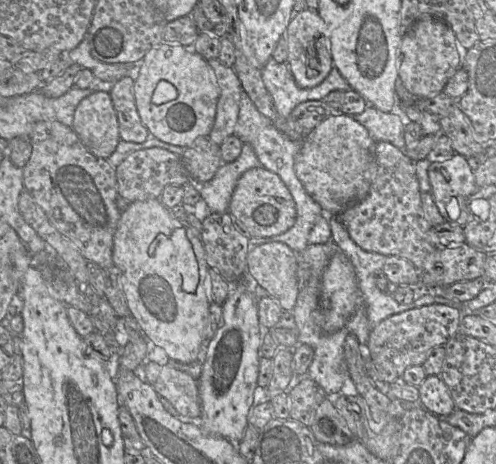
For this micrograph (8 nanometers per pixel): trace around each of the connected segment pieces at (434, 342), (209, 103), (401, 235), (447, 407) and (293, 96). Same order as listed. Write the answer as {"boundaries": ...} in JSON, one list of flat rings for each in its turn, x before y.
{"boundaries":[[[430,304,393,314,369,332,367,349,378,378,391,383,402,377,406,368,421,366,429,351,444,346,458,332,461,311,443,304]],[[161,42,149,49,142,60,133,63,138,63,133,88,136,107,142,123,151,136,187,148,198,138,209,135,215,120,220,89,205,58,196,53,192,47]],[[379,141,375,143,375,159,376,159,377,171,370,185,367,195,365,196,363,200,352,205,351,207,347,208,345,211,340,213,337,216,338,219,342,222,342,224,346,228,350,238,363,250,366,250,369,252,380,253,384,256,397,256,397,257,404,258,410,261,419,270,419,272,423,270,429,270,431,268,435,268,435,264,438,261,440,261,440,250,441,248,445,248,445,247,436,246,437,237,432,230,432,225,425,219,424,211,422,207,422,201,421,201,421,190,420,190,419,181,416,175,416,168,415,168,416,161,411,160,404,153,403,150,385,141]],[[439,375,426,376,418,390,422,407,437,416,446,417,456,409,447,385]],[[273,58,263,65,262,80,272,97,277,113,284,118,288,118,292,110,302,102,322,100,332,91,352,89,334,66,319,85,301,88,296,84,287,63,279,63]]]}

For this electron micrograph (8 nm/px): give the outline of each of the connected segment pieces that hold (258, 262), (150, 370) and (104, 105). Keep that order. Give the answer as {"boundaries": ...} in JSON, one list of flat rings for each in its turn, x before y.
{"boundaries":[[[283,242,257,245,247,253,246,272,267,294,275,298,284,311,292,311,298,296,298,253]],[[144,362,146,381,155,392,167,399,177,412,198,421,201,416,201,402,198,382,188,373,155,362]],[[96,91,77,106,73,130,96,157,109,158,120,141,119,124,110,94]]]}

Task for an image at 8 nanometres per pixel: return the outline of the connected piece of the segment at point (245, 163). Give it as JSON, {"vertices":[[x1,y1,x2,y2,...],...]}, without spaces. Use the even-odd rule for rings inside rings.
{"vertices":[[243,143,240,155,232,162,222,162,214,177,198,185,202,200,210,212,227,212,239,177,260,162,248,143]]}

